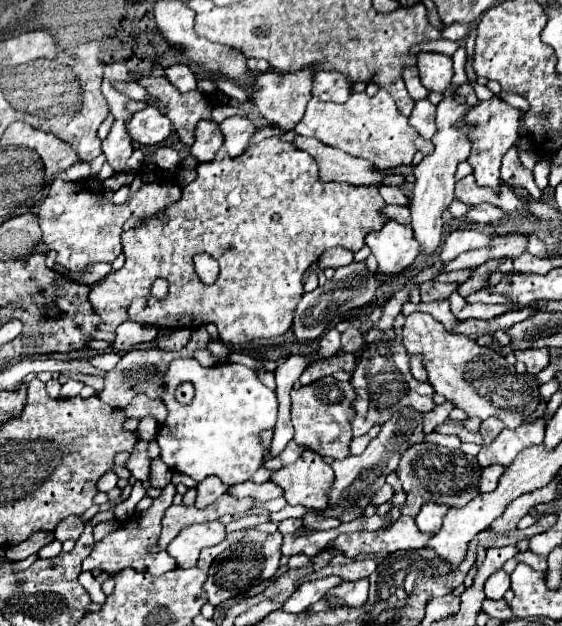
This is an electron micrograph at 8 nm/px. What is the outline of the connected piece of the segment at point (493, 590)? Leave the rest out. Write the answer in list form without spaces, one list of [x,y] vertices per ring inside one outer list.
[[[497,570],[485,582],[485,596],[491,600],[501,600],[507,590],[509,590],[509,574],[505,570]]]

